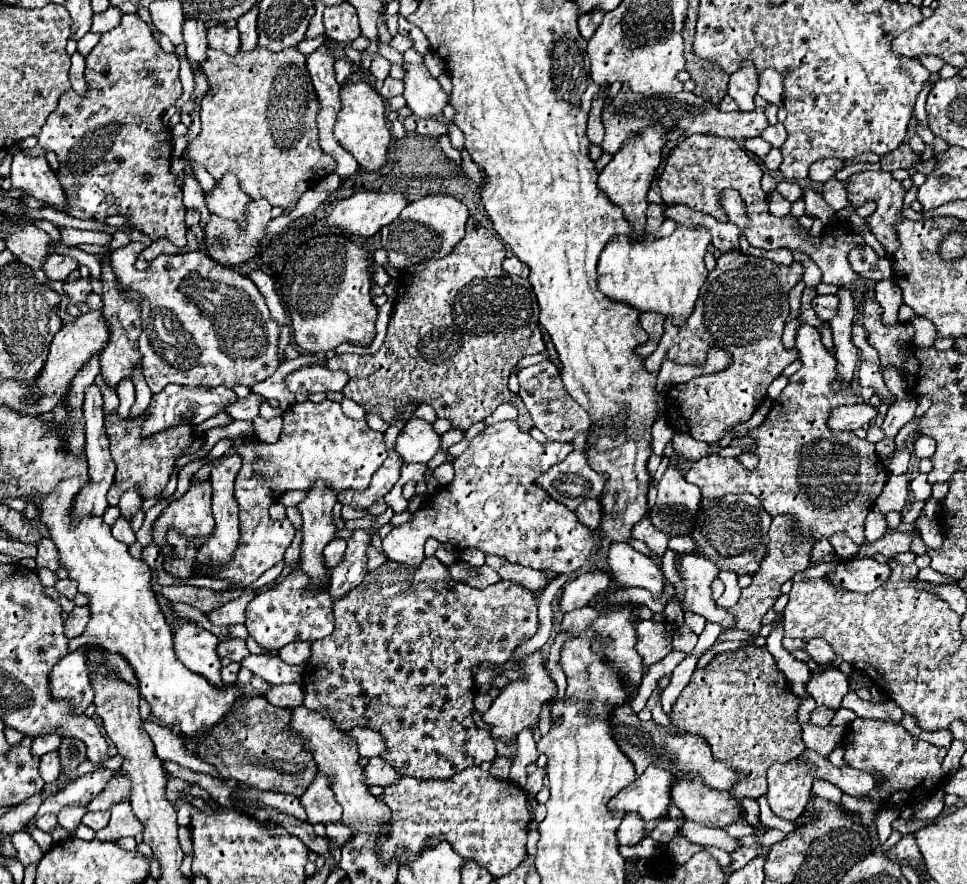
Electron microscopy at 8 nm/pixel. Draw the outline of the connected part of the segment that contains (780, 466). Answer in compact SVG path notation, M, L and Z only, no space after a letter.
M801 323L795 337L795 347L799 351L799 359L803 361L801 369L789 377L789 385L783 389L779 399L773 401L773 407L765 421L759 427L749 429L743 437L731 441L733 447L755 445L753 453L759 457L759 463L753 471L745 469L745 493L753 493L771 517L793 515L793 539L805 537L817 543L823 537L829 539L835 533L845 533L853 543L861 545L865 541L865 517L871 511L875 499L881 495L889 473L879 461L873 443L869 443L867 439L859 439L853 431L829 431L829 411L833 411L833 407L853 405L857 397L851 387L847 387L847 401L843 395L831 389L831 383L837 377L837 359L823 347L821 333L815 327Z

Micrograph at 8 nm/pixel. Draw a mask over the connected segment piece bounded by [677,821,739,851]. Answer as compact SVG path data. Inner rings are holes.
M685 821L683 827L677 831L679 837L697 843L697 845L715 845L723 851L733 851L737 849L737 841L733 837L729 837L725 831L721 829L713 829L713 827L705 827L701 823L689 823Z

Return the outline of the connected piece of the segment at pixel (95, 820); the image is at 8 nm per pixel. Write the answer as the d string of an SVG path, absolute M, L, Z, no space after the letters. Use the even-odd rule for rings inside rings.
M95 811L95 813L87 813L83 819L81 819L83 825L91 827L93 831L99 831L103 829L107 823L109 823L109 811Z

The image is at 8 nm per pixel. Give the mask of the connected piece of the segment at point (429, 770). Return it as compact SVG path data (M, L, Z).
M427 557L417 567L387 561L379 569L367 573L363 583L357 585L353 591L349 591L349 595L345 595L345 599L333 601L333 617L335 617L333 633L321 641L311 643L311 659L307 663L305 677L303 677L305 707L317 709L317 711L329 715L331 719L335 719L337 727L341 727L341 729L345 727L345 731L349 731L357 725L381 731L387 739L387 749L385 749L385 753L381 753L381 757L387 763L391 763L401 775L411 775L417 779L447 779L461 769L467 769L471 765L481 765L483 761L493 761L497 757L495 741L491 739L489 731L479 729L473 721L475 681L471 675L471 667L479 665L481 661L503 663L513 655L517 645L521 645L523 641L527 641L529 637L535 635L535 631L537 631L537 599L533 599L531 591L525 591L525 587L515 585L515 583L505 583L505 581L499 581L487 589L475 589L465 583L457 583L451 579L447 567L437 557Z

